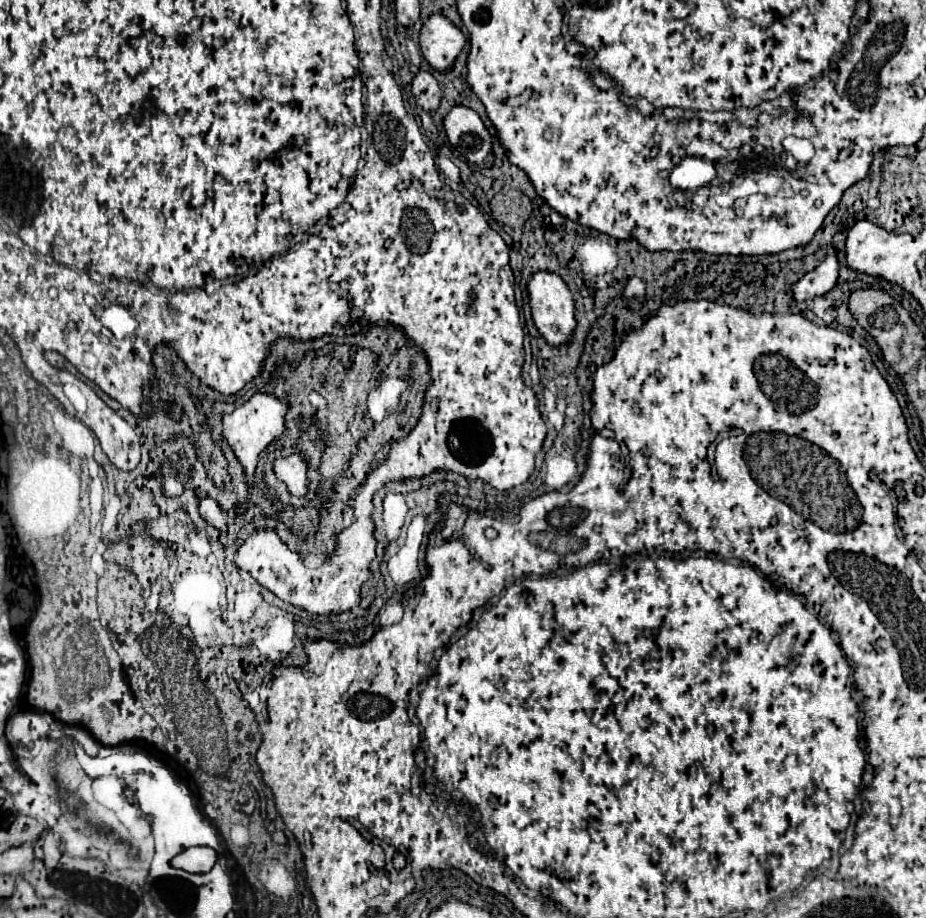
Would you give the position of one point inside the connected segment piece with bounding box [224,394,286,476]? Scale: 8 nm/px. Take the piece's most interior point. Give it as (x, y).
(251, 427)

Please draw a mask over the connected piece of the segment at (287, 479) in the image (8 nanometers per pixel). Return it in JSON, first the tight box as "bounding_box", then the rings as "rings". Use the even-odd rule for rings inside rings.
{"bounding_box":[272,452,310,498],"rings":[[[296,452],[296,454],[274,460],[272,470],[286,484],[286,488],[292,496],[298,496],[298,498],[306,496],[310,480],[308,480],[306,456],[302,452]]]}

